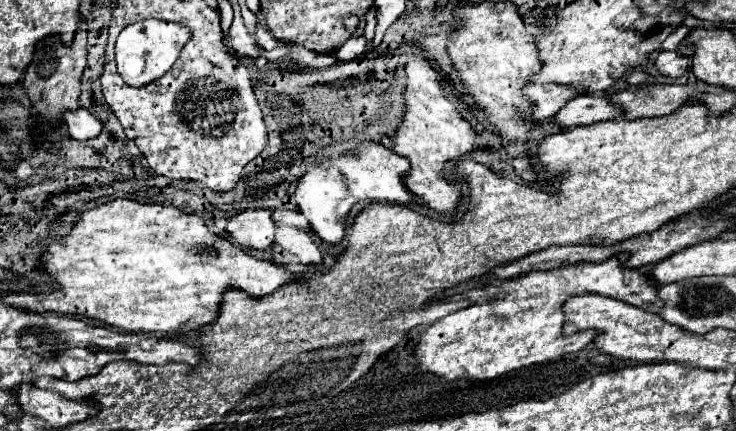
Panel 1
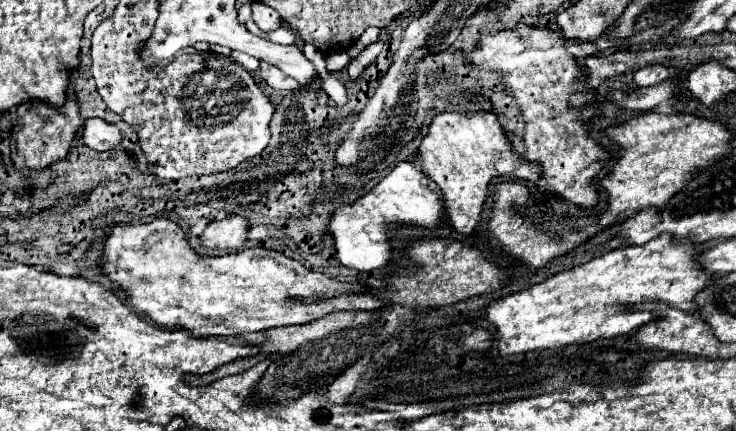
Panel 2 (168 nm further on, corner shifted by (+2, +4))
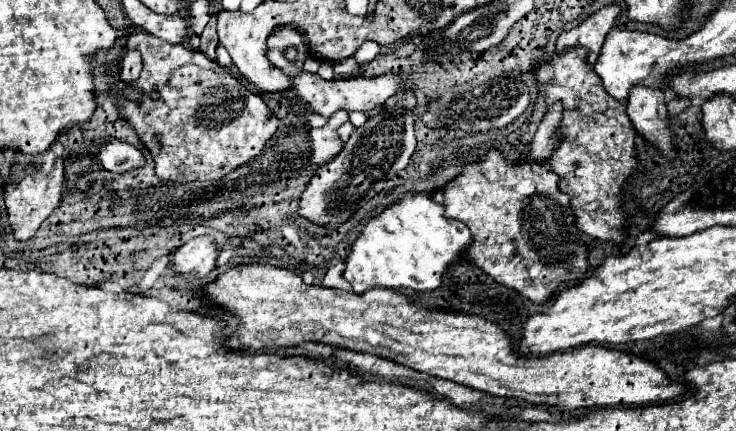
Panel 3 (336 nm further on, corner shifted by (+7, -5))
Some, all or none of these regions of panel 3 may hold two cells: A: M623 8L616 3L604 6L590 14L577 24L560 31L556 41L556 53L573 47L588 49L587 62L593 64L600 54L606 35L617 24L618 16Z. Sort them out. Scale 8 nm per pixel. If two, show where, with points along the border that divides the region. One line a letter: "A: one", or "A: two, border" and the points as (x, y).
A: one

